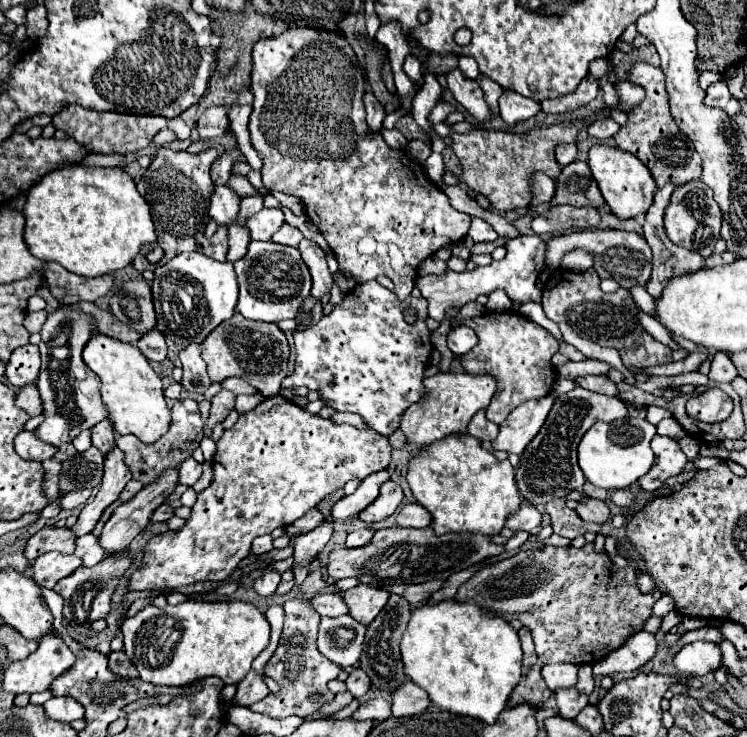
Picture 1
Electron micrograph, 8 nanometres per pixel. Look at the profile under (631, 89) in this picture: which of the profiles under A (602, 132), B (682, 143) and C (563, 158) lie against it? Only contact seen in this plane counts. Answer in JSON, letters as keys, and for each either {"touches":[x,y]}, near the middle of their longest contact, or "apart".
{"A":{"touches":[597,120]},"B":{"touches":[642,88]},"C":{"touches":[554,153]}}

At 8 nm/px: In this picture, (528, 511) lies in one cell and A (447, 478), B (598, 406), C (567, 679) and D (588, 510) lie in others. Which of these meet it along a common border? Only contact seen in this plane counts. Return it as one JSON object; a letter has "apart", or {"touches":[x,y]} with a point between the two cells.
{"A":{"touches":[513,513]},"B":{"touches":[529,503]},"C":"apart","D":"apart"}

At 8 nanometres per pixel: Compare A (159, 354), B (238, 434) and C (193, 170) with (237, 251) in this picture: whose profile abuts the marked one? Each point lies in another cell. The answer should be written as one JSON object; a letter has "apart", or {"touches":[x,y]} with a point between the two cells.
{"A":"apart","B":"apart","C":{"touches":[227,243]}}

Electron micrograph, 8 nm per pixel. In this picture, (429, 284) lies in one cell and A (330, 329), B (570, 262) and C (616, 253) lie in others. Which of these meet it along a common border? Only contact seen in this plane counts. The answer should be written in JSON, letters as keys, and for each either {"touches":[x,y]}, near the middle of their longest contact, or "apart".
{"A":{"touches":[427,305]},"B":"apart","C":{"touches":[545,254]}}

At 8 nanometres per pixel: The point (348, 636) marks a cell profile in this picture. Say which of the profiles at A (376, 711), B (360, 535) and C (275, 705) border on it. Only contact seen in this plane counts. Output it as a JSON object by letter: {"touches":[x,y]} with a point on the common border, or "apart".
{"A":"apart","B":"apart","C":{"touches":[318,647]}}

